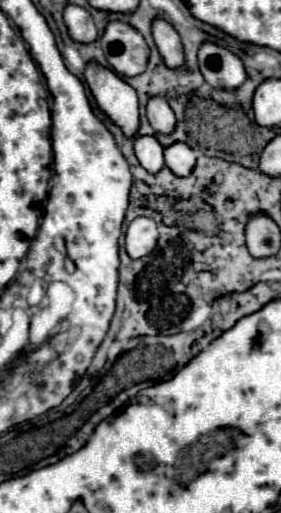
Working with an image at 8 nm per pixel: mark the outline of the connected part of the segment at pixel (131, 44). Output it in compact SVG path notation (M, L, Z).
M111 20L101 36L101 48L121 76L137 76L145 70L149 60L149 46L143 34L127 22Z

